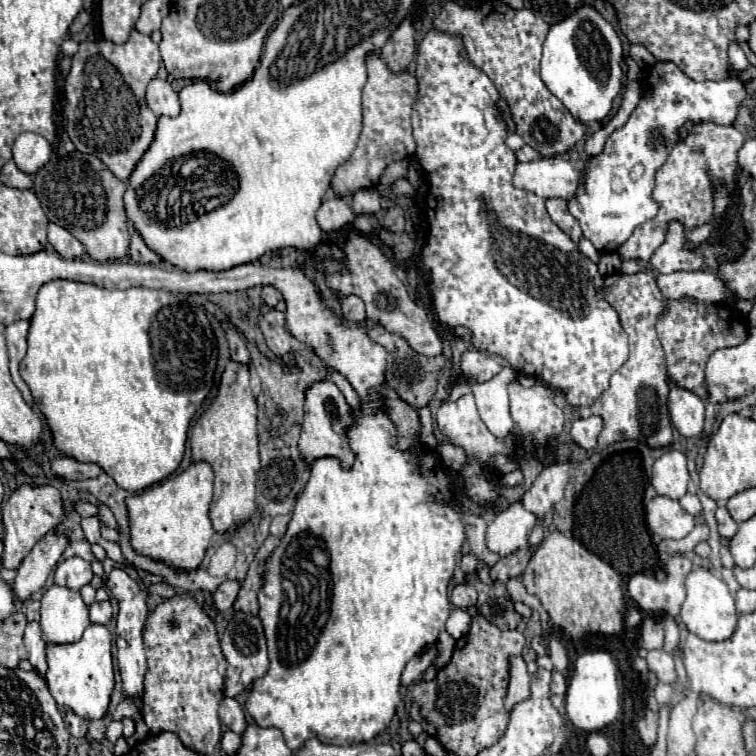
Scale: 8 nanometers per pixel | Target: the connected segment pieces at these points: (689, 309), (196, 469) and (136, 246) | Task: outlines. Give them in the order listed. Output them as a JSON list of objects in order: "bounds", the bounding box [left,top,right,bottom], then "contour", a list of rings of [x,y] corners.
[{"bounds":[657,299,747,401],"contour":[[[667,299],[665,309],[657,321],[657,333],[661,345],[665,349],[667,371],[673,383],[693,391],[703,401],[707,401],[707,381],[705,381],[705,365],[713,351],[723,347],[741,345],[747,339],[747,323],[745,315],[741,315],[731,305],[723,303],[701,303],[691,299]]]},{"bounds":[127,463,215,573],"contour":[[[191,463],[183,473],[169,477],[139,495],[127,497],[131,547],[135,553],[165,563],[177,573],[197,571],[215,535],[209,521],[211,497],[213,471],[207,463]]]},{"bounds":[129,229,161,265],"contour":[[[131,229],[131,245],[129,245],[129,255],[135,263],[149,263],[149,265],[157,265],[161,261],[161,257],[147,247],[147,243],[143,241],[143,237],[139,235],[137,229]]]}]

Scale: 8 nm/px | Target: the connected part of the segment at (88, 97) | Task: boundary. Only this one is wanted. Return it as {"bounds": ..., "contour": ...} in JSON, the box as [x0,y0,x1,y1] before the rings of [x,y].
{"bounds":[65,29,159,181],"contour":[[[133,29],[123,45],[107,39],[81,41],[65,79],[65,115],[71,141],[77,151],[99,157],[121,181],[129,179],[155,139],[157,117],[145,103],[145,87],[157,75],[159,65],[159,47],[149,35]]]}

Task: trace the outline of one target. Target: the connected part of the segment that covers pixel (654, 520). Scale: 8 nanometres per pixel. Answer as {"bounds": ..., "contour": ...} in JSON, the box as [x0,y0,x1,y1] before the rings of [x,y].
{"bounds":[647,497,695,539],"contour":[[[655,497],[647,505],[647,527],[661,539],[683,539],[695,527],[695,517],[689,515],[679,501]]]}

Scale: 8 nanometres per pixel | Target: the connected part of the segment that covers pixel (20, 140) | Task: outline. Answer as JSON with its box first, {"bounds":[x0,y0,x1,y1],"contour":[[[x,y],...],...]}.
{"bounds":[13,133,51,175],"contour":[[[21,133],[13,145],[13,161],[29,175],[35,175],[51,159],[51,145],[37,133]]]}

